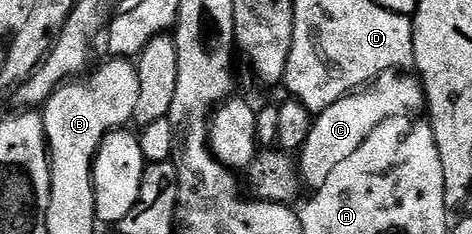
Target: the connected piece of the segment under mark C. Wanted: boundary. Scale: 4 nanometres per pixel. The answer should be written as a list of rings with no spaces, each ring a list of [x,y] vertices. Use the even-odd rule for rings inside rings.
[[[405,72],[383,74],[374,82],[346,94],[337,100],[337,104],[329,104],[329,108],[314,115],[308,138],[297,151],[299,176],[302,185],[306,189],[308,186],[308,191],[319,190],[321,184],[325,184],[329,172],[333,172],[337,164],[342,164],[346,158],[353,156],[353,152],[357,152],[357,148],[361,148],[361,144],[365,144],[373,128],[390,118],[418,115],[424,109],[422,85],[418,77],[408,76]]]

